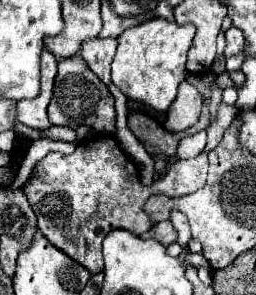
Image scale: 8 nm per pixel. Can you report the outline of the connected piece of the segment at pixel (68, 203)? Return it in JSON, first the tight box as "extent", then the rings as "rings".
{"extent":[23,104,239,274],"rings":[[[221,104],[215,122],[207,128],[209,138],[207,138],[205,150],[197,158],[173,162],[171,168],[159,180],[155,180],[151,186],[141,184],[135,168],[133,168],[133,172],[125,170],[129,160],[125,158],[115,136],[111,136],[111,134],[99,134],[95,138],[79,142],[75,152],[69,156],[61,156],[57,152],[47,154],[37,164],[39,166],[37,174],[31,180],[27,180],[27,184],[23,186],[23,192],[27,194],[29,204],[31,204],[33,212],[37,214],[39,230],[51,242],[55,242],[55,246],[59,250],[63,250],[75,262],[85,266],[91,274],[101,272],[103,270],[101,242],[111,230],[127,226],[127,230],[137,236],[151,230],[151,218],[147,218],[147,214],[143,210],[147,198],[151,198],[153,194],[185,196],[185,194],[193,194],[195,190],[205,186],[207,154],[221,142],[225,130],[231,126],[237,112],[239,110],[235,106]]]}

